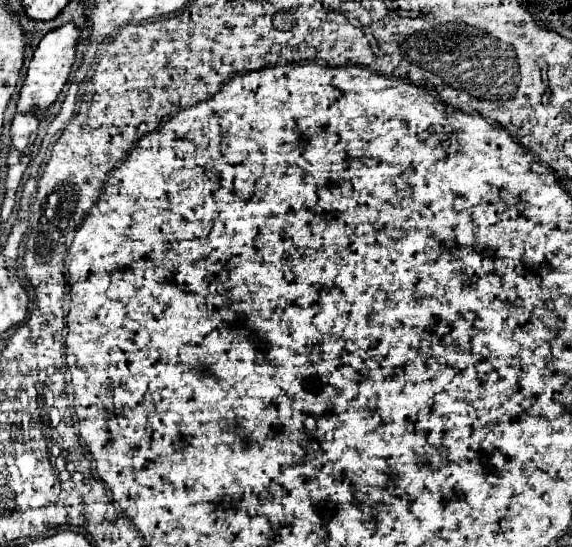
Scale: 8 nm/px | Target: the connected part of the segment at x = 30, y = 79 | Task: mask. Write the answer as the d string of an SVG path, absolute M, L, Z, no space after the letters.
M65 23L63 27L49 31L39 47L33 53L33 59L29 63L27 69L27 77L19 95L19 103L17 103L17 113L37 113L37 115L45 115L47 109L57 101L63 85L67 83L67 77L71 73L73 67L73 59L75 59L75 45L79 39L79 29L73 23Z

